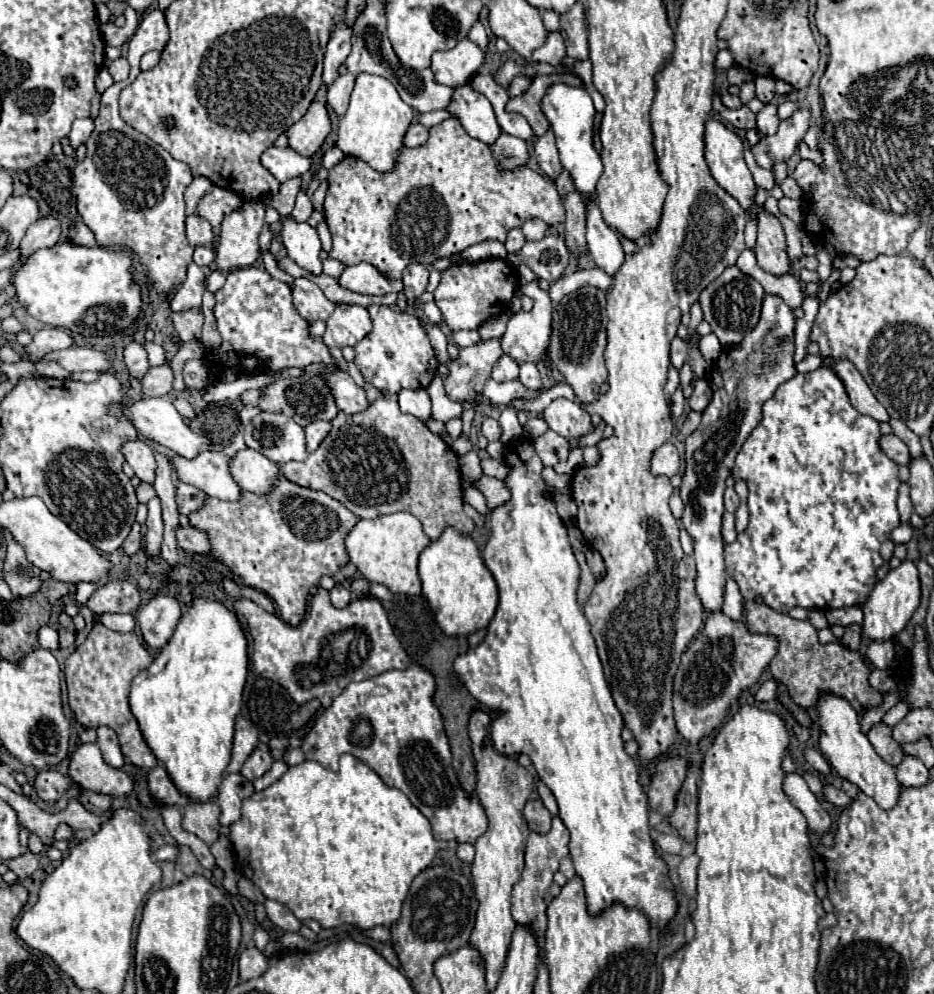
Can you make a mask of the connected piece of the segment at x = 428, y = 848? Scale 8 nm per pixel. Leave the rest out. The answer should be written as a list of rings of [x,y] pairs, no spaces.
[[[342,755],[340,757],[340,769],[336,773],[324,769],[316,761],[302,761],[300,765],[288,767],[288,771],[284,773],[284,777],[280,781],[276,781],[274,785],[266,787],[260,793],[250,795],[242,803],[242,817],[234,825],[230,825],[230,841],[232,841],[232,847],[234,847],[236,859],[238,859],[236,867],[240,869],[240,873],[244,877],[248,877],[264,893],[266,899],[274,899],[274,901],[286,905],[300,921],[316,919],[324,929],[340,927],[344,923],[356,925],[360,929],[372,929],[376,925],[390,927],[394,921],[400,919],[402,901],[408,895],[410,883],[414,881],[414,877],[420,871],[424,871],[432,863],[436,851],[440,849],[440,841],[434,839],[428,819],[410,803],[410,799],[400,789],[392,789],[392,787],[384,785],[384,781],[366,763],[354,759],[352,755]]]

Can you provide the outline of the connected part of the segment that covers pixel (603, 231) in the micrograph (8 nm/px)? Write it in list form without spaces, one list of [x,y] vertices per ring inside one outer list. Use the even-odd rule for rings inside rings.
[[[590,201],[586,207],[586,243],[594,263],[608,275],[614,275],[622,267],[624,251],[618,233],[604,223],[596,201]]]

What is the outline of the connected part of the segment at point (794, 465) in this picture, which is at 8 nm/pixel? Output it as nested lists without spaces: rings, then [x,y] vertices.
[[[818,367],[816,371],[810,373],[796,373],[790,381],[782,383],[774,397],[764,403],[764,417],[758,423],[758,427],[748,435],[744,441],[742,449],[738,451],[736,465],[734,465],[734,479],[744,479],[748,483],[748,511],[750,511],[750,523],[748,527],[738,533],[736,541],[726,545],[724,557],[726,557],[726,569],[728,575],[738,583],[740,593],[746,601],[760,597],[766,605],[770,605],[774,611],[788,613],[792,607],[804,607],[804,609],[840,609],[840,607],[854,607],[862,605],[866,597],[870,595],[872,587],[876,585],[876,571],[884,565],[884,559],[880,555],[880,545],[890,537],[892,529],[900,525],[900,515],[896,509],[896,497],[898,497],[898,487],[900,487],[900,477],[898,477],[898,465],[890,461],[882,449],[878,447],[880,439],[880,425],[868,415],[858,413],[844,389],[844,383],[836,377],[836,373],[830,367]]]

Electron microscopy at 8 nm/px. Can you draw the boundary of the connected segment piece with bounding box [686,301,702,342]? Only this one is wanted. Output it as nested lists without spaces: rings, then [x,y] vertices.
[[[696,301],[696,303],[692,305],[692,309],[690,309],[690,322],[688,325],[689,338],[686,339],[686,342],[696,333],[696,327],[700,325],[700,321],[702,321],[702,309],[700,309],[700,305],[698,305],[698,301]]]

